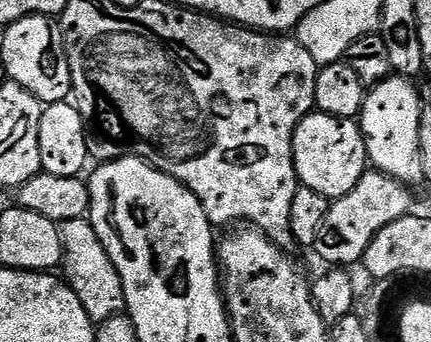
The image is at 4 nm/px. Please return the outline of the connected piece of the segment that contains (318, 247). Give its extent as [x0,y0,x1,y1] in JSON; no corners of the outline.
[313,169,414,269]

